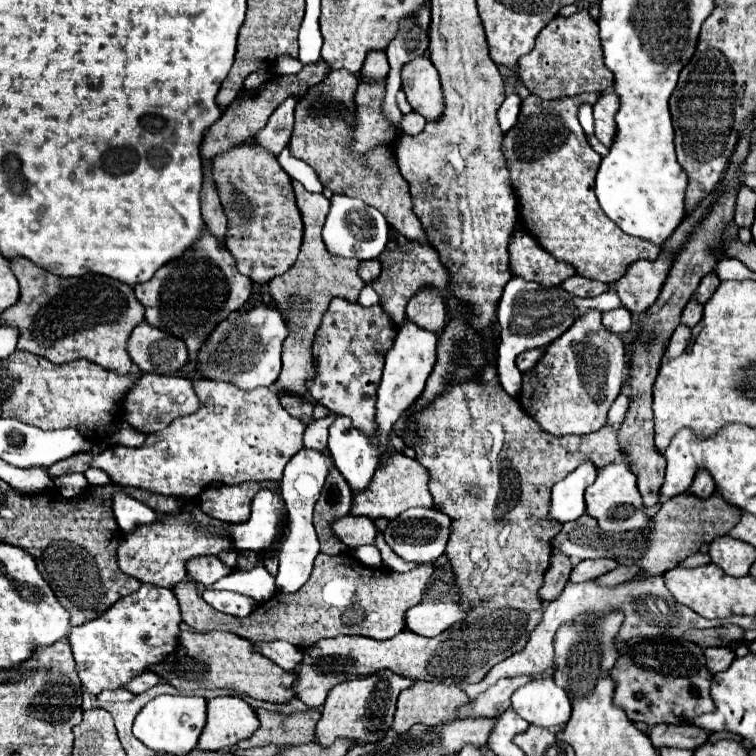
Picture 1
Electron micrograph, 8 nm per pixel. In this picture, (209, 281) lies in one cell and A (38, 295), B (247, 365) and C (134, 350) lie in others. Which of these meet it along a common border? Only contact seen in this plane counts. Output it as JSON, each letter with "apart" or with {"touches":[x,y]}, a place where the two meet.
{"A":{"touches":[140,302]},"B":{"touches":[207,337]},"C":{"touches":[171,333]}}

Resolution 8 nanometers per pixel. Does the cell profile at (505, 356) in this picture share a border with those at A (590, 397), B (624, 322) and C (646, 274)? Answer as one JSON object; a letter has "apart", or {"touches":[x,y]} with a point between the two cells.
{"A":{"touches":[572,325]},"B":{"touches":[611,309]},"C":{"touches":[618,295]}}

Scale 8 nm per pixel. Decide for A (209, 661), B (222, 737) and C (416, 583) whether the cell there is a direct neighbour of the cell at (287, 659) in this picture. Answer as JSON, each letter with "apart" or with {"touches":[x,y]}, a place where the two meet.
{"A":{"touches":[271,659]},"B":"apart","C":{"touches":[281,640]}}

